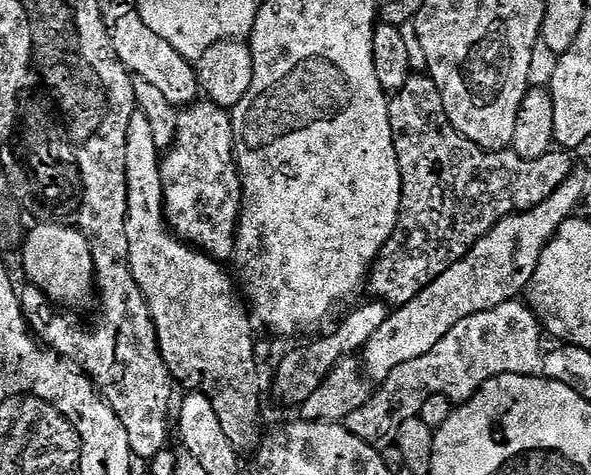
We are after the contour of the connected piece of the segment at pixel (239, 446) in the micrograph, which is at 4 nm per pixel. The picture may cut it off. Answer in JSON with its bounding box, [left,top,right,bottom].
[126,110,262,454]

